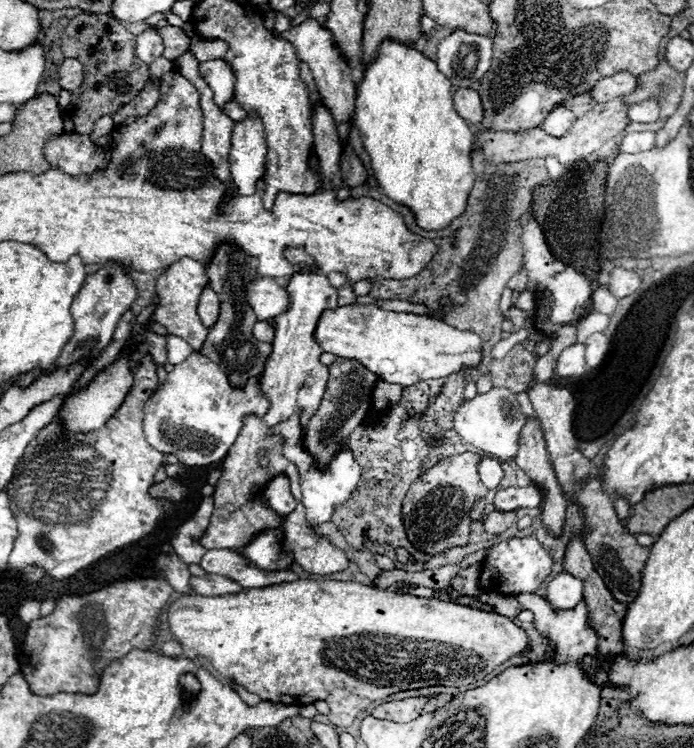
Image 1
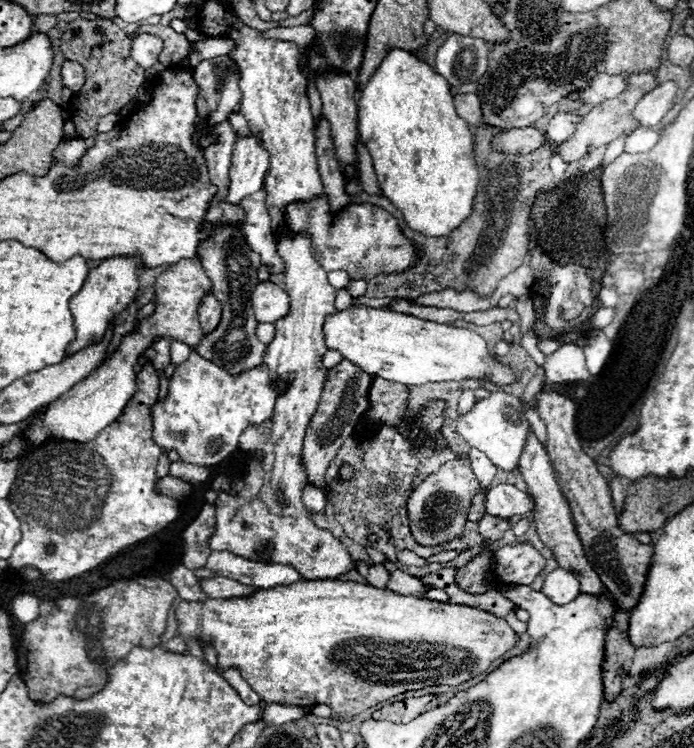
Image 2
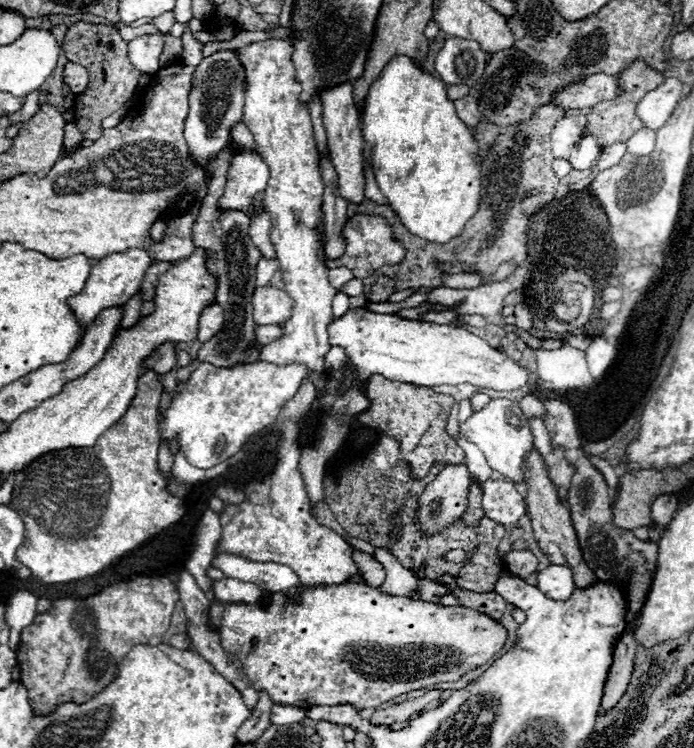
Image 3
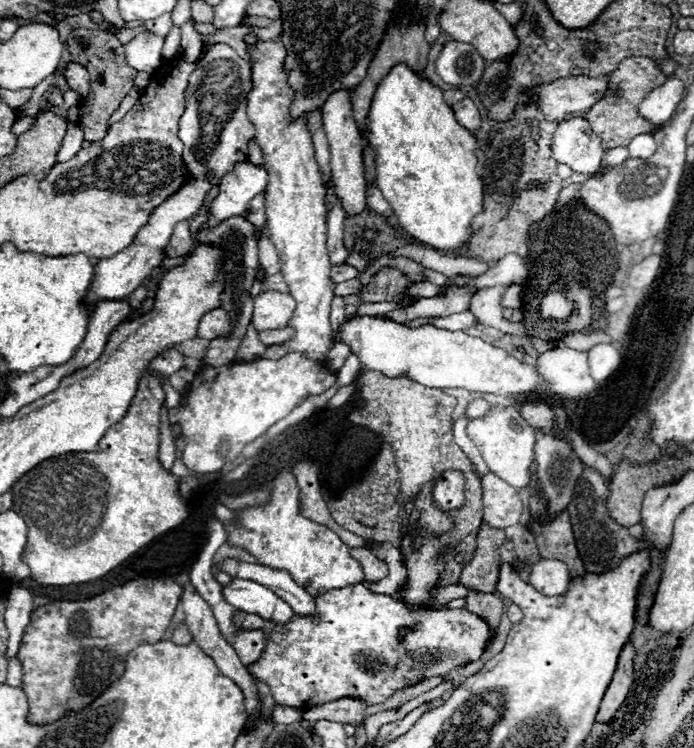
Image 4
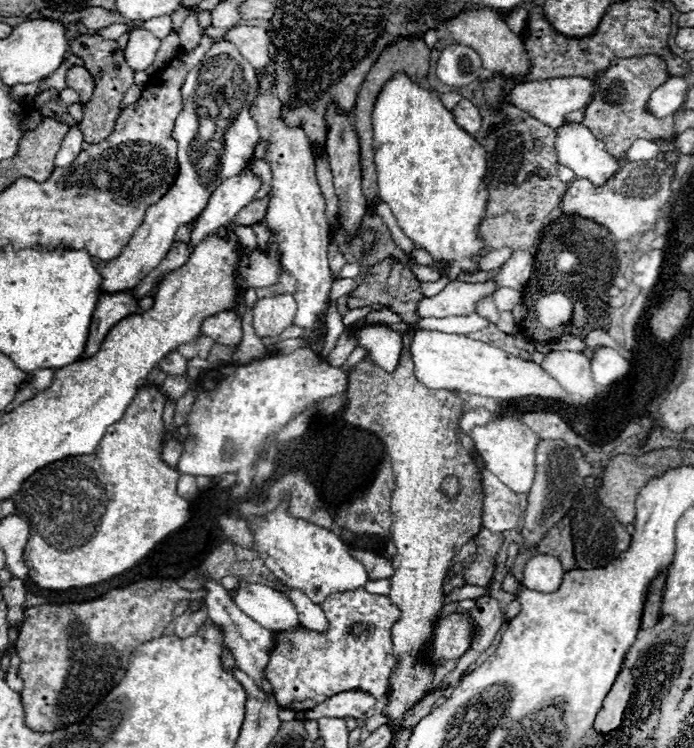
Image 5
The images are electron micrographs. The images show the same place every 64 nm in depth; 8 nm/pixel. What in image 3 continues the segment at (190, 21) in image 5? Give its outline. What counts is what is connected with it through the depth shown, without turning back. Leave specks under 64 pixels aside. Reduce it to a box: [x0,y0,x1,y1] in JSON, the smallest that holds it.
[182,30,202,66]

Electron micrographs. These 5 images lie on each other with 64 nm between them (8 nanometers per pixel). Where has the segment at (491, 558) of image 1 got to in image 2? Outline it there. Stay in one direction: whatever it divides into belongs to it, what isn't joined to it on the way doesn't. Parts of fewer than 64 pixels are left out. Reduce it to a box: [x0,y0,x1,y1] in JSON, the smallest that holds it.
[494,542,546,586]

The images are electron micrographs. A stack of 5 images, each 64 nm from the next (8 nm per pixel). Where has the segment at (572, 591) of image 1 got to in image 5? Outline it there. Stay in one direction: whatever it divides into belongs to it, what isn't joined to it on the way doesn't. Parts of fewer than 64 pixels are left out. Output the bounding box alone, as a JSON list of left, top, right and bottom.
[522,554,566,594]

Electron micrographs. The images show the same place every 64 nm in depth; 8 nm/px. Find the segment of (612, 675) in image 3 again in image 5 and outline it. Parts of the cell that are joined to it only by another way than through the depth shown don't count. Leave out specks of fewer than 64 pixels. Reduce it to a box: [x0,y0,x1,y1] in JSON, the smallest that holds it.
[594,664,634,732]

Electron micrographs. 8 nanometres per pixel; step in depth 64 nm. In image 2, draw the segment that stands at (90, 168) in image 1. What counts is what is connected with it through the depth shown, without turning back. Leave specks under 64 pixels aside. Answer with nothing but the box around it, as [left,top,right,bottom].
[54,138,86,166]

